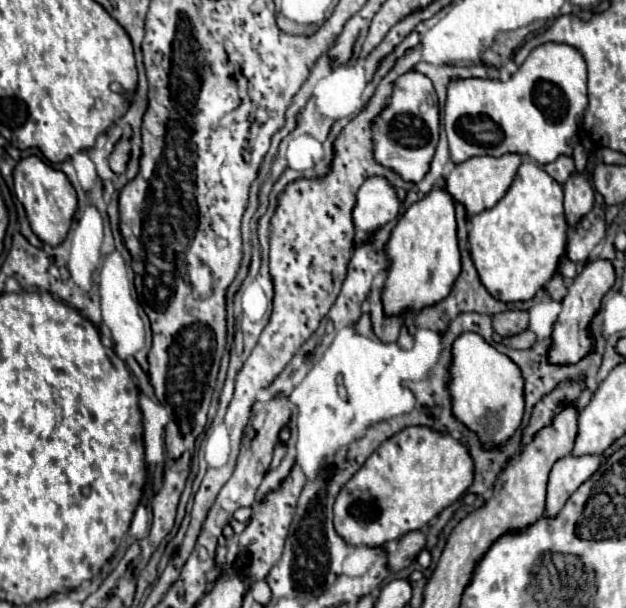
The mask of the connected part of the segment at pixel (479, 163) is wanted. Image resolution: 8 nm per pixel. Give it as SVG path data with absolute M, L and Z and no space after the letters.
M504 154L504 156L474 156L468 158L460 164L456 164L456 168L450 172L450 176L446 178L446 190L452 194L452 198L456 202L462 202L466 206L468 216L474 216L482 210L488 210L490 206L494 206L502 194L506 194L508 186L512 184L516 170L522 162L520 154Z

